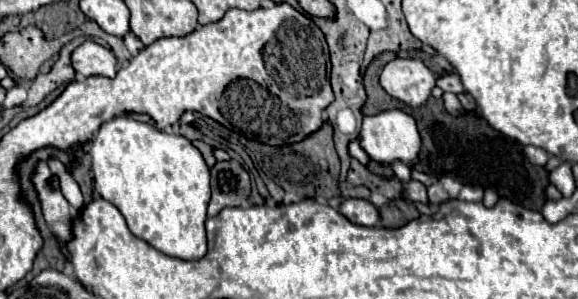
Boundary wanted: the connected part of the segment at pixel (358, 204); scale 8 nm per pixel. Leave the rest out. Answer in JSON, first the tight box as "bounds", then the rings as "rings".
{"bounds":[340,199,378,227],"rings":[[[344,199],[340,205],[340,213],[358,225],[374,227],[378,223],[378,209],[366,199]]]}

